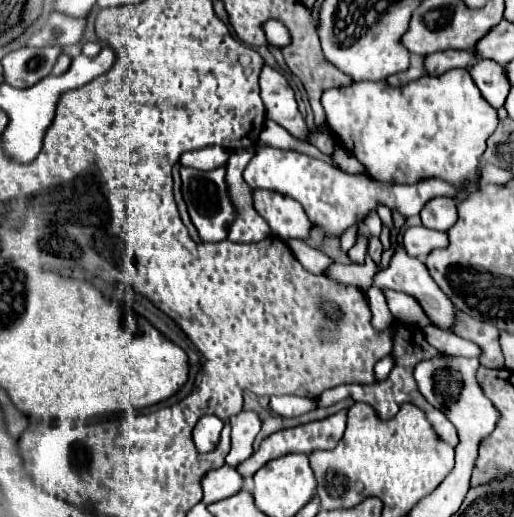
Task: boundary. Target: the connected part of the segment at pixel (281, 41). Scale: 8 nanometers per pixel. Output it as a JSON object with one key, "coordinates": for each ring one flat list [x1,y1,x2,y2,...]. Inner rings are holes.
{"coordinates":[[267,20,263,22,263,32,267,36,267,44,273,48,283,48,291,44,291,34,287,30,287,26,283,26,283,22,277,20]]}

